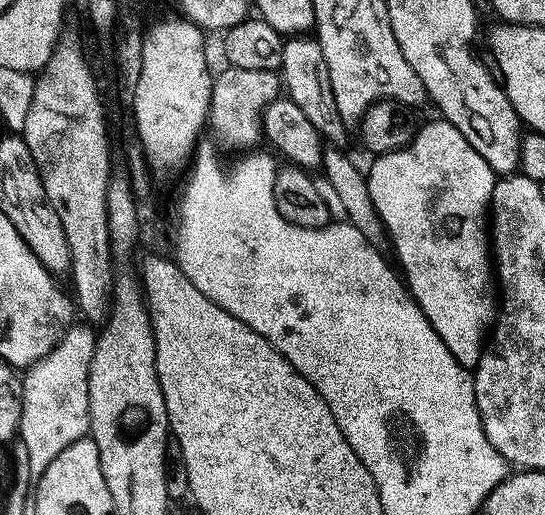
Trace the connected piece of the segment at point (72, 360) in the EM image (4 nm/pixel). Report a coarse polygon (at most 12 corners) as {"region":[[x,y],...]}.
{"region":[[94,329],[24,369],[19,441],[40,480],[89,431]]}

